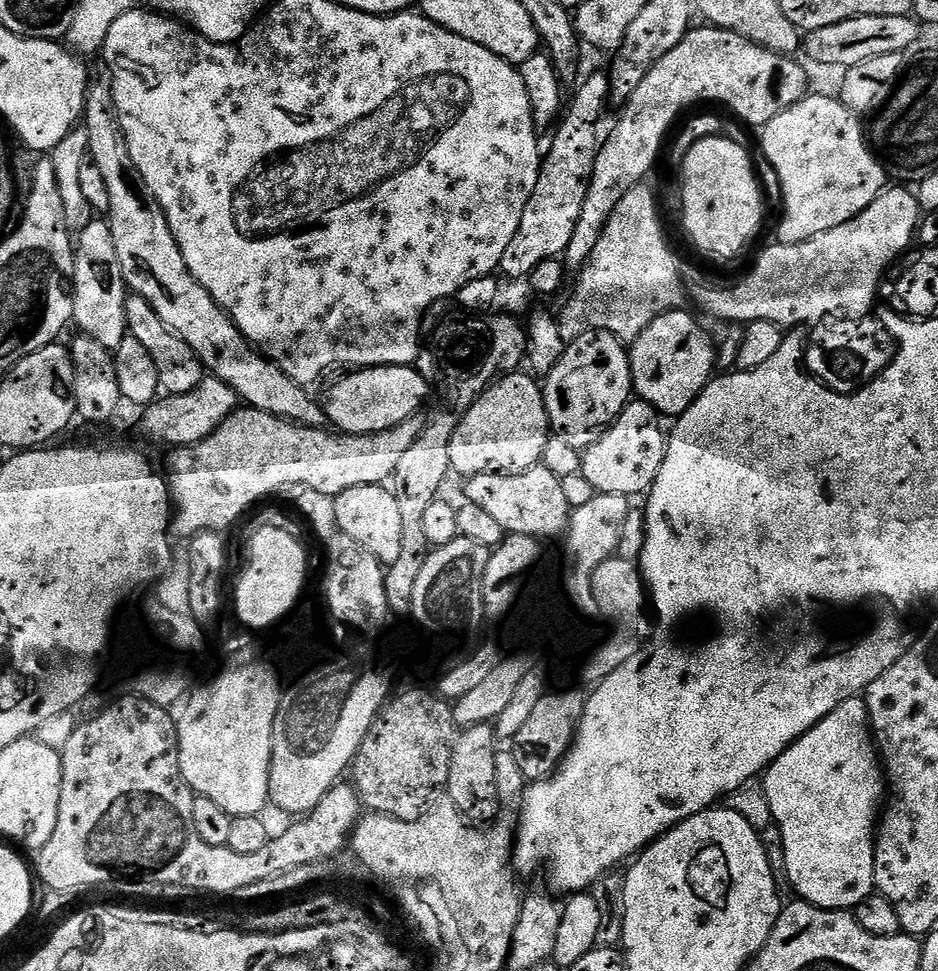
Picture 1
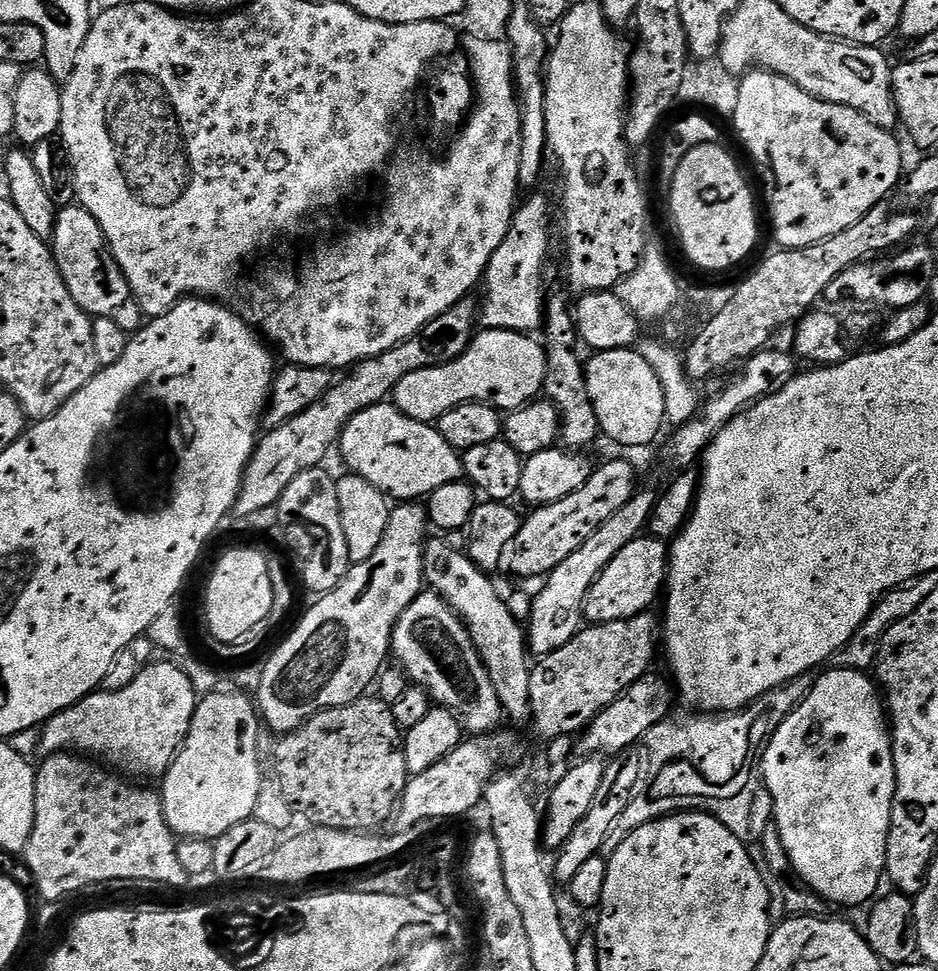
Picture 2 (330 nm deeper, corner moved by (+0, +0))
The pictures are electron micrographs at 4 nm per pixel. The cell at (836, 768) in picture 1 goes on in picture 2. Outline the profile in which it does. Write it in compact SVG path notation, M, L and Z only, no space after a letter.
M832 668L817 684L813 683L808 689L806 699L784 719L782 726L778 726L778 730L765 746L764 781L770 790L774 825L781 834L782 844L789 856L791 871L795 874L797 872L822 899L829 900L832 904L866 903L867 905L881 891L879 890L880 879L883 881L886 876L884 871L886 846L892 825L892 803L896 797L896 771L894 770L890 720L886 715L886 704L882 699L881 689L874 683L873 677L849 668Z

